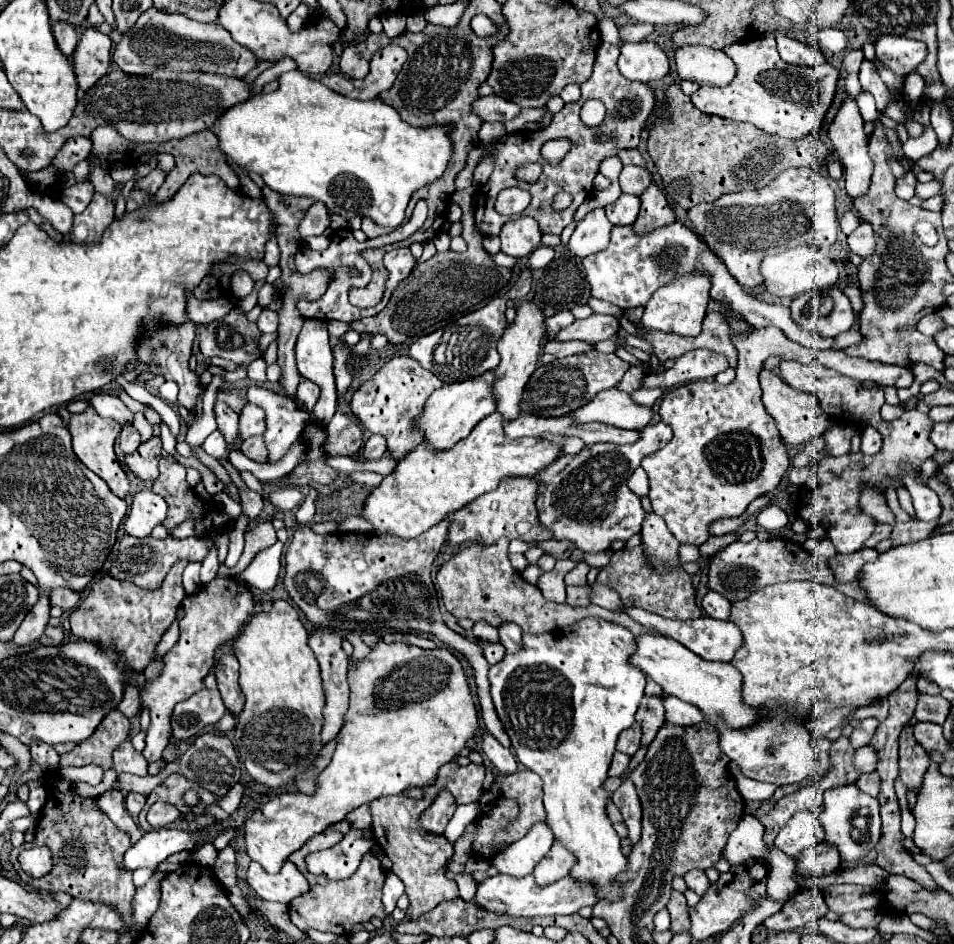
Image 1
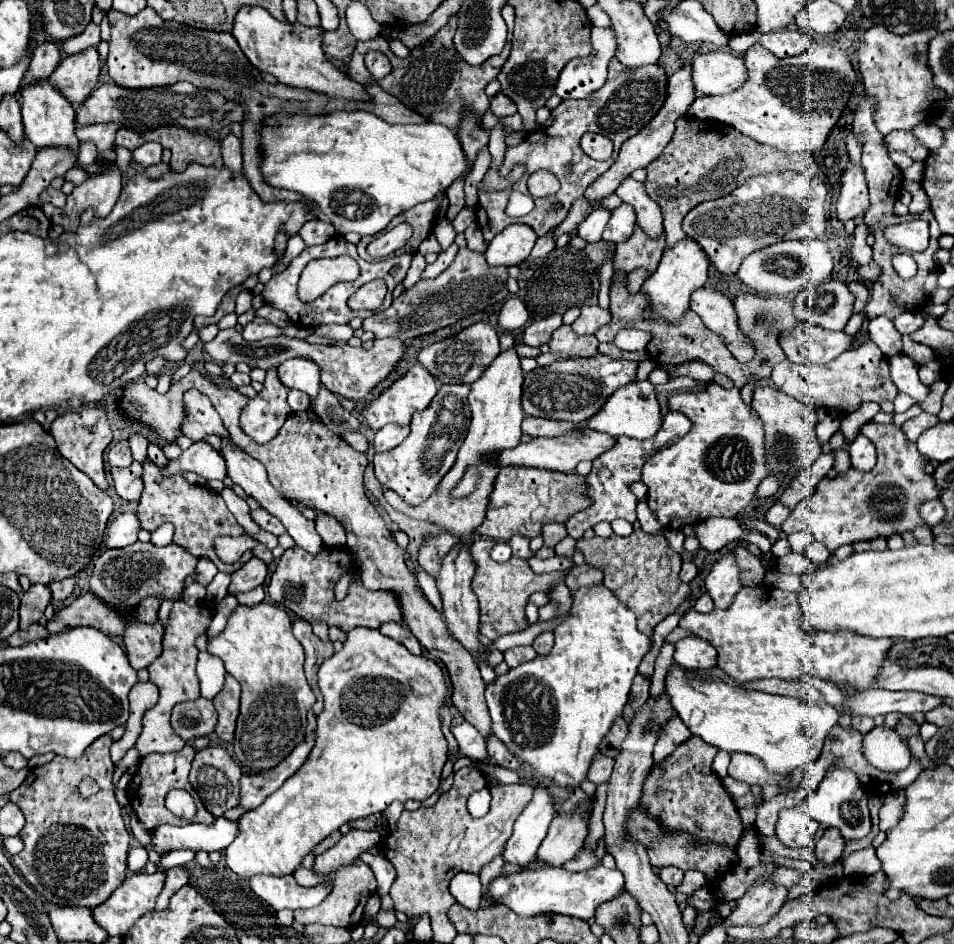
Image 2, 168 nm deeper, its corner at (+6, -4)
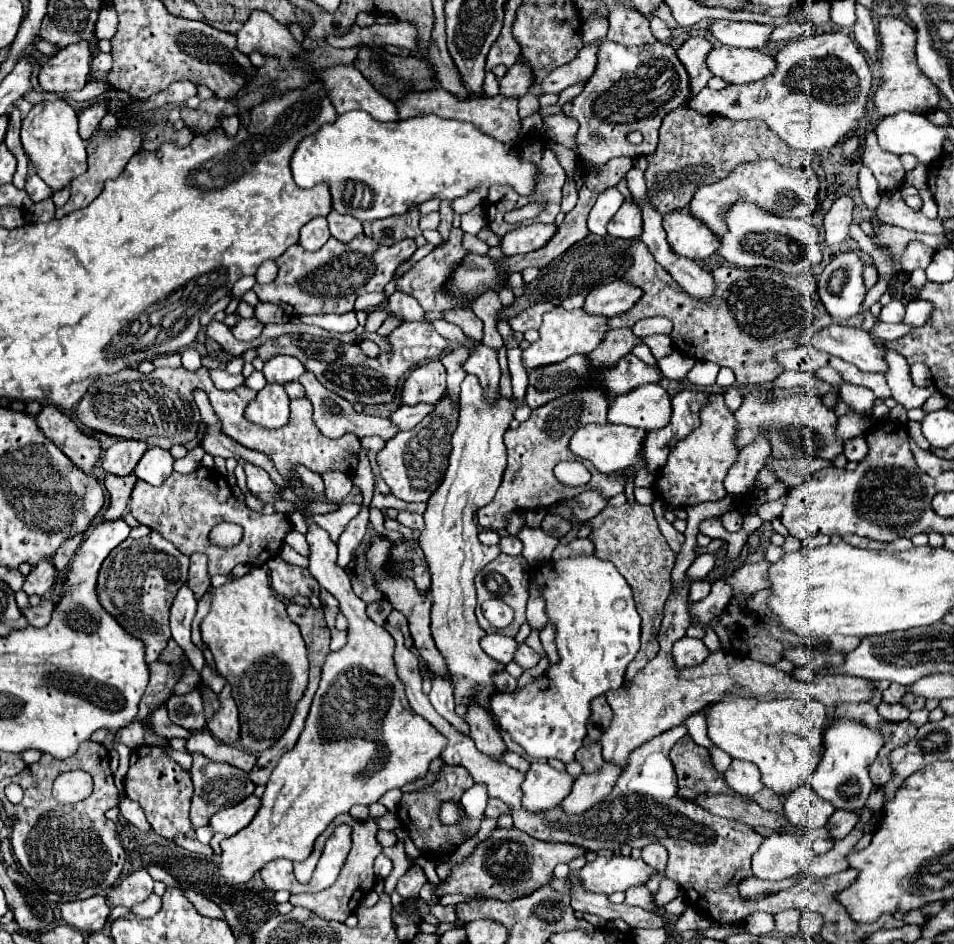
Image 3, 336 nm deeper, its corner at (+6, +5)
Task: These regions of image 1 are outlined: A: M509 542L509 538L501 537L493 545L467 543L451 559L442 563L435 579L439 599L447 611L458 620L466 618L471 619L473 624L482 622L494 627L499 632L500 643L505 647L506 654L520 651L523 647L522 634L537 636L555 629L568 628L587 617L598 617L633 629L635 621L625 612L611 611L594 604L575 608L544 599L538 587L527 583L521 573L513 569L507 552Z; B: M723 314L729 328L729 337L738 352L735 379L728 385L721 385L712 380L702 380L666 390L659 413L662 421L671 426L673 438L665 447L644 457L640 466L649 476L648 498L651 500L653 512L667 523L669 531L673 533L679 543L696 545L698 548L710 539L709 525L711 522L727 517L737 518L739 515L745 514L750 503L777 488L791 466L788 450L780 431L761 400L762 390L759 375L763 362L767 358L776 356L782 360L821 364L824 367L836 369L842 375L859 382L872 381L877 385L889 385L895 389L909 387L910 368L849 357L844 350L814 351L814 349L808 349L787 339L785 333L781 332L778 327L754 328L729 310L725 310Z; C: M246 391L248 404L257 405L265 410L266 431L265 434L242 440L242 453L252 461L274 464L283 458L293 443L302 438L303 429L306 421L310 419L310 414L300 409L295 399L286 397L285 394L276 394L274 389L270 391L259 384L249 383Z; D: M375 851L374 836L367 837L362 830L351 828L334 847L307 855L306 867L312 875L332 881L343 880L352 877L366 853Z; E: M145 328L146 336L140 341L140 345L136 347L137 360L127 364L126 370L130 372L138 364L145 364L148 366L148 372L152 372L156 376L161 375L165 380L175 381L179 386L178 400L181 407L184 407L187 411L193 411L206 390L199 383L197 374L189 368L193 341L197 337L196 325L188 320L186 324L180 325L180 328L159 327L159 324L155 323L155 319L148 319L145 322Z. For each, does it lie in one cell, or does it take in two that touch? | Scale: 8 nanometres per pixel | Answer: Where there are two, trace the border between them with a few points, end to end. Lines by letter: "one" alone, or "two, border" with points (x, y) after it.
A: two, border (498, 630), (504, 623), (513, 623), (521, 629), (522, 633)
B: one
C: two, border (261, 435), (267, 449), (270, 462)
D: one
E: one

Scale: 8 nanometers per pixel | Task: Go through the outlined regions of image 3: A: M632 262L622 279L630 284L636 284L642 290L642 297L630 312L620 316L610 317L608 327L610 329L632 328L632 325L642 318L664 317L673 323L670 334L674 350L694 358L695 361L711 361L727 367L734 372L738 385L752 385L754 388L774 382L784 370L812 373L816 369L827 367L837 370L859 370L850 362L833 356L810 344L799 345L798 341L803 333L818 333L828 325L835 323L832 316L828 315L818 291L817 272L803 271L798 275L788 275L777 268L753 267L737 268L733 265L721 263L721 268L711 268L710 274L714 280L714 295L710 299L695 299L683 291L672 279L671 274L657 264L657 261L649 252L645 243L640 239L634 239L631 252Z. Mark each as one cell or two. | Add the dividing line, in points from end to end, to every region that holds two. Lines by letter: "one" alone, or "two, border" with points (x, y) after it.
A: two, border (799, 346), (781, 350), (775, 355), (775, 360), (784, 369)

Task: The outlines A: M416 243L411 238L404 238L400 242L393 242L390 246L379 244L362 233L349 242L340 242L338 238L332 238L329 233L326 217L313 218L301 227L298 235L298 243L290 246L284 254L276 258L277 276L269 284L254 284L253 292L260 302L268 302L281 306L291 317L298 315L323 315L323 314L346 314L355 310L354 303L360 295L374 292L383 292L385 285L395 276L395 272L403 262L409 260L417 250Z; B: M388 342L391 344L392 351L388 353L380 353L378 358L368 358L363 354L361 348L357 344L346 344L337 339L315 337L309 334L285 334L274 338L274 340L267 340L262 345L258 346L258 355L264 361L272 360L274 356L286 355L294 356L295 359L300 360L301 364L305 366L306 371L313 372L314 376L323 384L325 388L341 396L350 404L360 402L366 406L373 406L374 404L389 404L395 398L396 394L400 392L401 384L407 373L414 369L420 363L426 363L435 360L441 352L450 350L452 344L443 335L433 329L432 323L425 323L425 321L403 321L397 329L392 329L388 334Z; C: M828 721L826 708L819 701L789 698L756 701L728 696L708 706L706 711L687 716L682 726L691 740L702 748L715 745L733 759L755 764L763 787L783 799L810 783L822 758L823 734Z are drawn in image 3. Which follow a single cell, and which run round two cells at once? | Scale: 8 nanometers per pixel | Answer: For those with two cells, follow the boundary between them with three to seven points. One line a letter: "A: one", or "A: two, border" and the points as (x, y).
A: two, border (330, 236), (323, 245), (315, 250), (305, 249), (298, 242)
B: one
C: two, border (706, 711), (707, 737), (714, 744)

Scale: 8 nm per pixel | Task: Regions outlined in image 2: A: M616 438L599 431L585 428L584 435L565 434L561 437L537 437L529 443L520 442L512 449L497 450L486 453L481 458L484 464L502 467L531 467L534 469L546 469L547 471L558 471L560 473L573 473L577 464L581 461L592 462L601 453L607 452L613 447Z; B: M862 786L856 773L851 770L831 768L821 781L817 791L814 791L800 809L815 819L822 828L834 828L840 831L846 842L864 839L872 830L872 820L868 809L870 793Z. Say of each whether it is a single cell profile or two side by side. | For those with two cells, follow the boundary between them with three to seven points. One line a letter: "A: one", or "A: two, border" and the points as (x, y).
A: one
B: one

